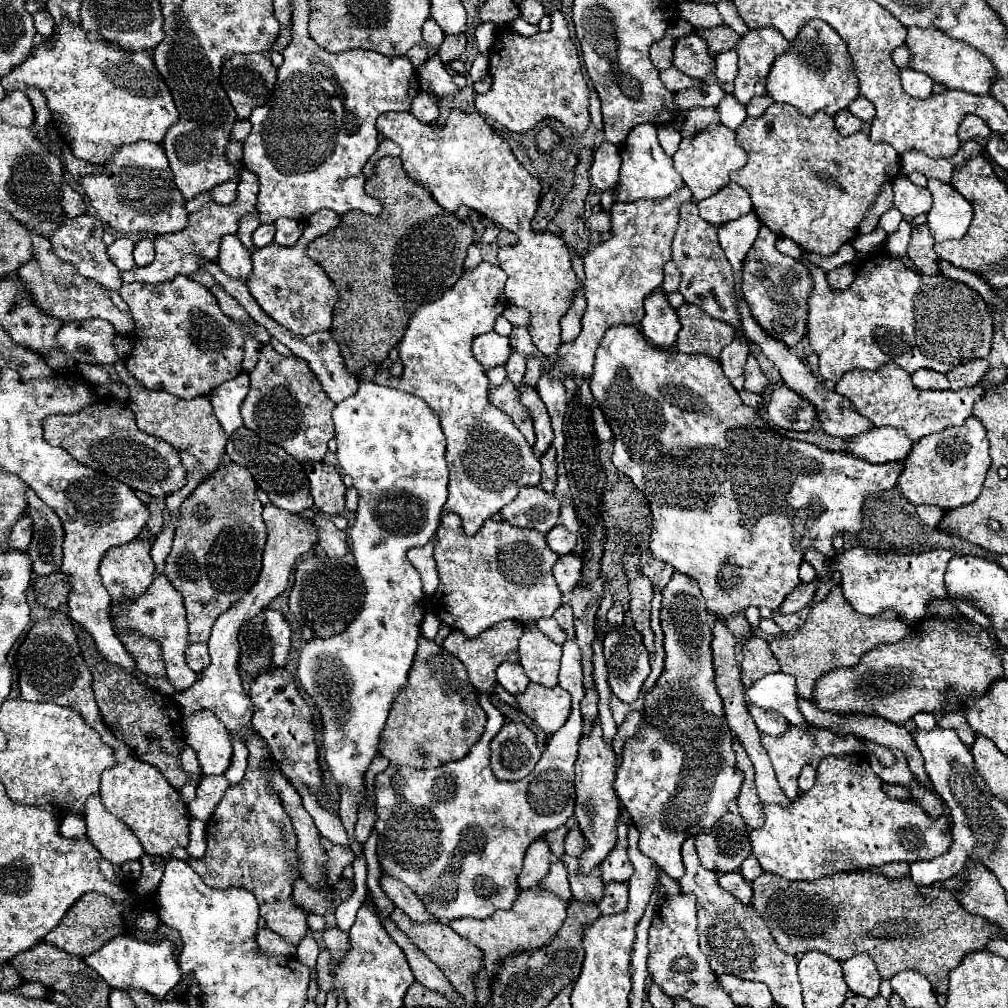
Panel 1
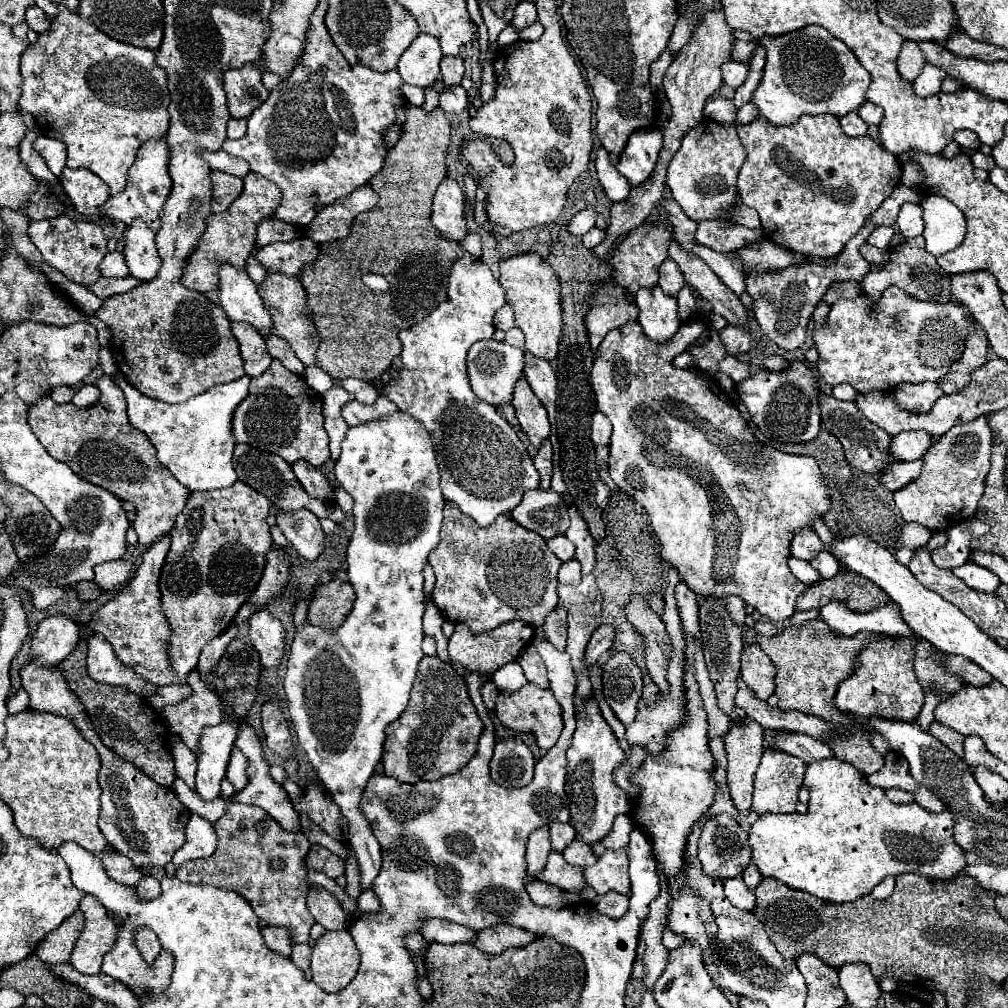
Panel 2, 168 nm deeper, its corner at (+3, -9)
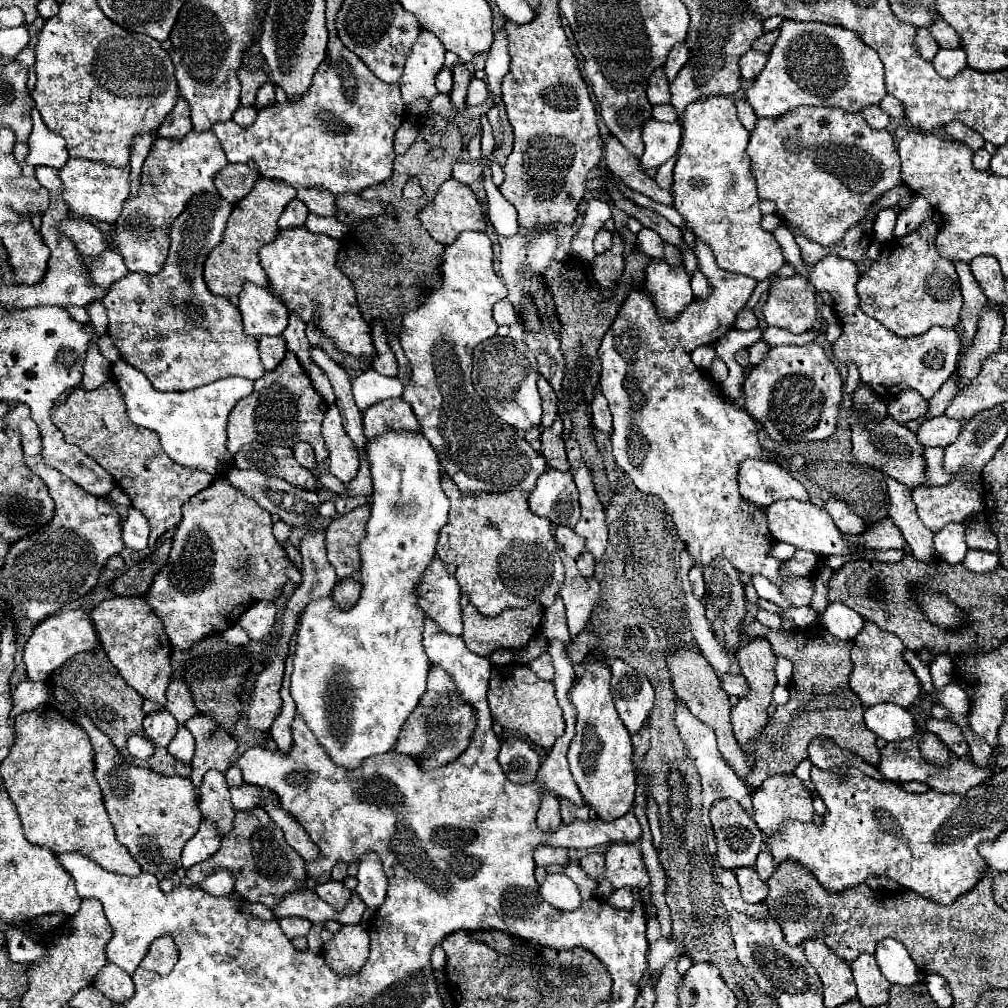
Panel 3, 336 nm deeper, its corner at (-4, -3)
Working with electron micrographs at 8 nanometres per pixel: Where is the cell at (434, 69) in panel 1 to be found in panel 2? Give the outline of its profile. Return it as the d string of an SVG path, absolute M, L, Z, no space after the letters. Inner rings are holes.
M452 87L452 89L444 89L440 93L440 107L446 113L462 113L468 107L468 93L464 87Z

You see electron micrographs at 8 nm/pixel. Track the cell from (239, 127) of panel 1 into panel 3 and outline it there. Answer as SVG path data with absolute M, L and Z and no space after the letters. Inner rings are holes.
M239 107L235 113L233 113L233 121L239 125L239 127L249 127L257 117L257 109L255 107Z

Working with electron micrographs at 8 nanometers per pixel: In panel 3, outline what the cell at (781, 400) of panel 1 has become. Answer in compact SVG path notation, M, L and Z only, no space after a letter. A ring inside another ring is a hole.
M807 343L801 347L795 347L795 345L771 347L765 361L753 367L743 383L745 409L749 411L751 417L763 423L765 431L775 441L821 441L833 435L835 431L837 411L841 403L841 385L843 381L837 367L817 343Z

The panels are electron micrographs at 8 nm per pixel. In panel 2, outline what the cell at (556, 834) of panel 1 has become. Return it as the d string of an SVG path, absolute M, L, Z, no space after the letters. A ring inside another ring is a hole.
M550 823L550 841L552 841L552 849L562 853L566 849L566 845L570 845L576 839L576 831L570 823Z

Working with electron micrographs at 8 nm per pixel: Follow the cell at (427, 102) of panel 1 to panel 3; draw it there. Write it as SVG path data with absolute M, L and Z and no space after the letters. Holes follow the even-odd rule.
M441 69L441 73L435 77L435 85L439 93L449 93L453 79L451 79L451 69Z

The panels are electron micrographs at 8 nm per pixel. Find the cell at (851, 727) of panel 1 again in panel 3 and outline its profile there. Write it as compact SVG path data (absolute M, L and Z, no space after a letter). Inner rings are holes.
M723 675L721 687L727 691L727 695L735 695L739 699L743 699L749 693L749 685L743 675Z

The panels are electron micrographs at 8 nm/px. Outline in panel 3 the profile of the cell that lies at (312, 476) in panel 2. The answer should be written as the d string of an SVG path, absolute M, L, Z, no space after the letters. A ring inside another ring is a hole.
M297 443L293 445L293 453L295 453L295 459L311 473L315 473L317 469L317 461L315 461L315 455L313 455L313 449L305 443Z

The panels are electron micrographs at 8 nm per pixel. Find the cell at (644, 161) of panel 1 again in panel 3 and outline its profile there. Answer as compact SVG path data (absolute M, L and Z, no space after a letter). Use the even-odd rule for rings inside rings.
M649 119L643 125L641 139L645 145L645 151L639 157L641 167L643 169L657 169L667 159L671 159L675 155L675 151L679 149L681 127L677 121L675 123L661 123L657 119Z

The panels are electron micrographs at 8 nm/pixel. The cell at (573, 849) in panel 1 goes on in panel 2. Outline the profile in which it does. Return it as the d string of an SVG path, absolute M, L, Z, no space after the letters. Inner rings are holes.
M572 841L566 849L564 849L564 859L572 865L578 865L578 867L588 867L588 865L594 865L596 863L596 855L594 855L594 849L584 843L584 841Z

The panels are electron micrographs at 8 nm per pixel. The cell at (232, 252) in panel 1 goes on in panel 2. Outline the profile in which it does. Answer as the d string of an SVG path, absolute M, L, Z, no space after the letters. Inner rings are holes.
M222 265L218 293L220 307L226 311L230 321L248 323L262 335L272 333L272 315L246 271L232 265Z

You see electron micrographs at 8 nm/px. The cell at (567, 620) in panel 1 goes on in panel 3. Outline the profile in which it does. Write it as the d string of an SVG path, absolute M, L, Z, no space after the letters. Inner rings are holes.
M557 597L555 603L545 609L543 613L543 623L541 623L541 631L545 637L549 639L559 639L563 643L569 643L569 629L567 629L567 615L565 615L565 605L563 599Z

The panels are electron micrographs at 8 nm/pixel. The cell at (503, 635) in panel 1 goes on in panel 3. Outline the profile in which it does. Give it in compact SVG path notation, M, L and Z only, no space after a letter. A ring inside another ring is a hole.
M469 603L463 609L463 639L467 643L467 649L473 651L475 655L489 657L489 653L499 651L499 649L509 649L509 651L521 651L535 635L539 635L539 625L541 625L541 605L529 605L525 609L513 609L505 611L497 617L481 617L479 611Z

